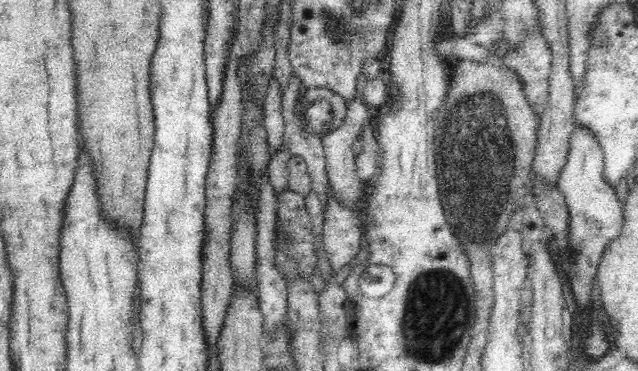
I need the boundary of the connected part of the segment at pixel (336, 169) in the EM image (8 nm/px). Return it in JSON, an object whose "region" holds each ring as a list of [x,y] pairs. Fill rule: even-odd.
{"region":[[[347,110],[345,120],[339,120],[331,131],[321,135],[321,142],[324,144],[326,171],[328,182],[334,188],[335,197],[341,199],[341,203],[347,203],[349,207],[355,207],[359,195],[361,194],[361,185],[356,173],[356,163],[352,151],[353,143],[356,142],[359,134],[362,132],[362,126],[368,123],[367,110]]]}

